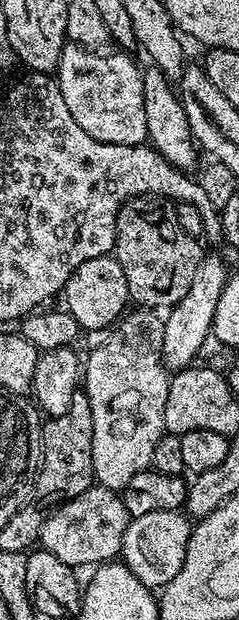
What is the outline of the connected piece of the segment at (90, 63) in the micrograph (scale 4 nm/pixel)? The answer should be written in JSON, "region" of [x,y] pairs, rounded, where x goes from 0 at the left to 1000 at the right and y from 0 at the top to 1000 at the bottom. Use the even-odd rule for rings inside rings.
{"region":[[[276,69],[238,102],[230,127],[297,177],[297,190],[435,232],[565,235],[619,227],[615,185],[603,177],[603,139],[594,111],[552,97],[552,89],[473,81],[460,90],[423,81],[339,77]]]}

